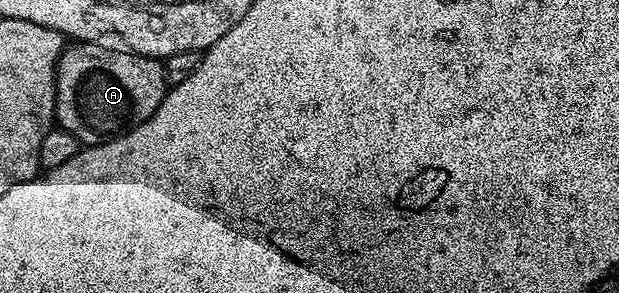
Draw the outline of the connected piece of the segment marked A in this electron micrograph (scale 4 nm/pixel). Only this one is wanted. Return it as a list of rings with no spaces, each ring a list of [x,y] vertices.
[[[89,42],[68,44],[56,65],[55,121],[59,129],[73,134],[84,146],[96,146],[154,116],[169,89],[159,58],[114,52]]]

